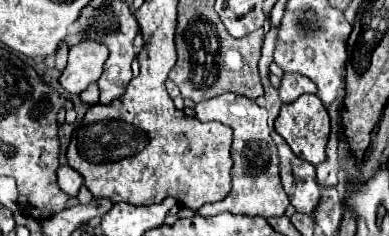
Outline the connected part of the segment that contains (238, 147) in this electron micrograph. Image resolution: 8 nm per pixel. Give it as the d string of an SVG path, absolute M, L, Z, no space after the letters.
M221 94L195 106L195 118L201 122L217 120L233 130L233 172L231 172L231 192L215 204L205 204L197 210L201 216L213 216L221 212L241 214L241 216L283 216L289 198L283 192L279 178L279 156L277 146L267 128L267 110L257 106L253 100L237 94Z

